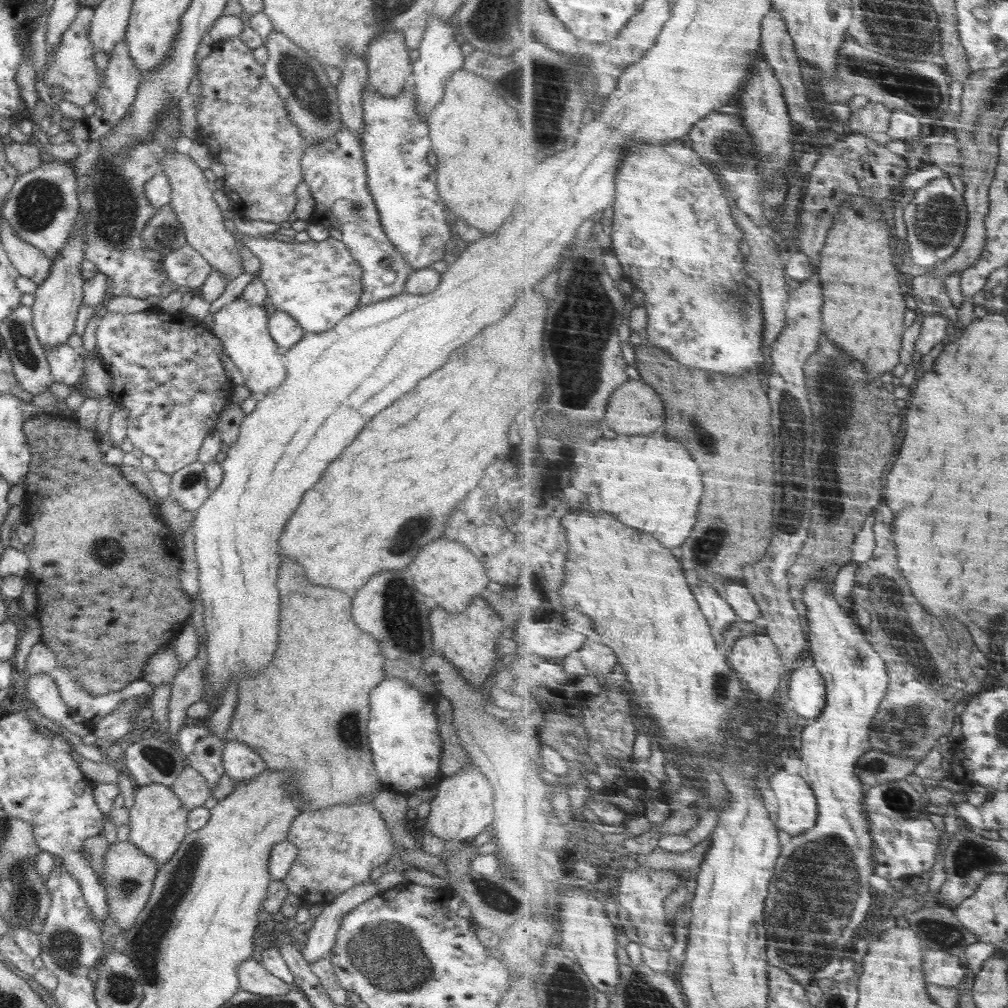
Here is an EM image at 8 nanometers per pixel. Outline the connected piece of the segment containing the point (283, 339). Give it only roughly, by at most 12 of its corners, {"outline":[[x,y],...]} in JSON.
{"outline":[[271,309],[268,330],[282,351],[305,330],[287,312]]}

